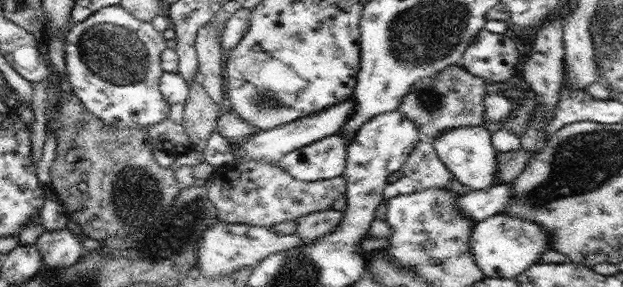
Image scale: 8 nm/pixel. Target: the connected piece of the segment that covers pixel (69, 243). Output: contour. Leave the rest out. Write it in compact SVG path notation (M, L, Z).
M47 230L35 242L42 253L42 264L52 268L68 267L81 257L82 240L72 230Z

